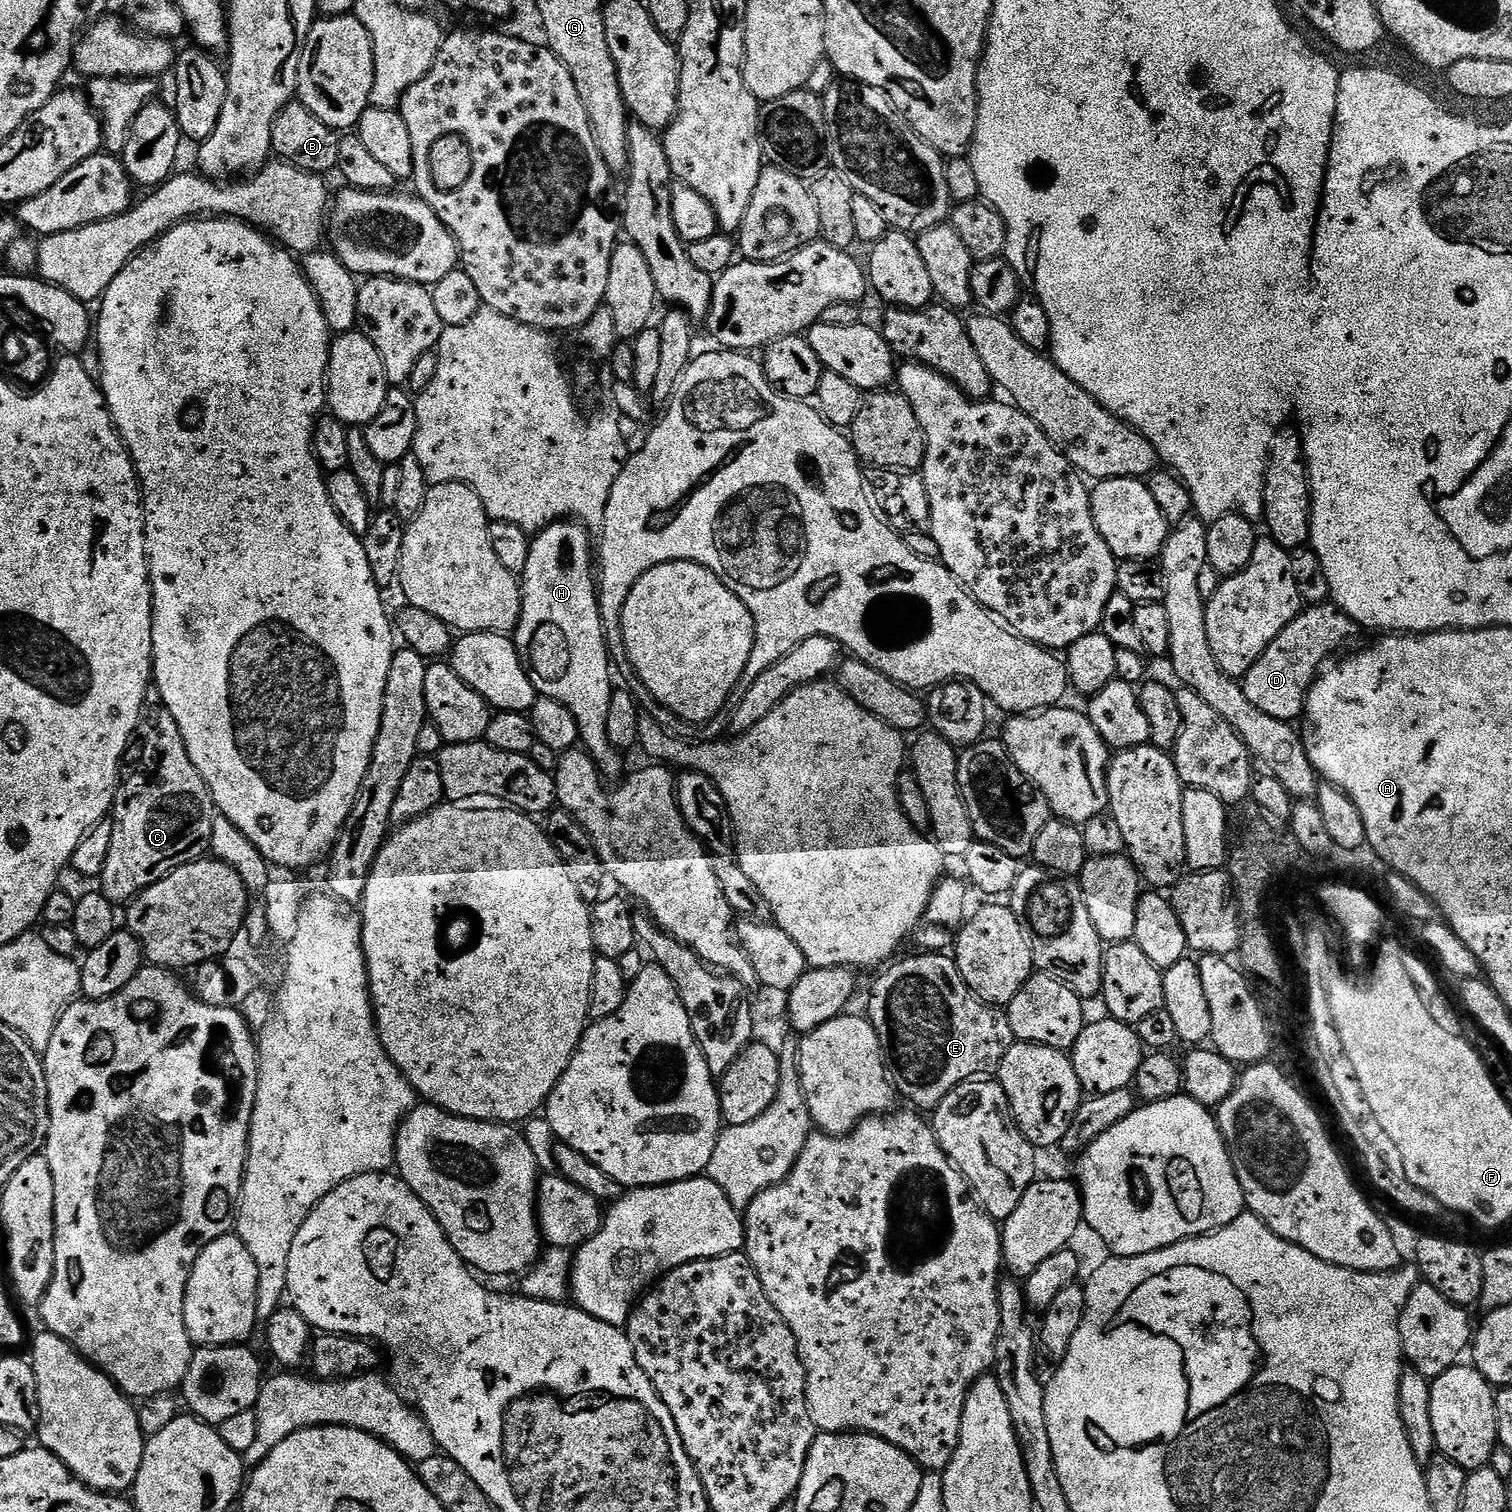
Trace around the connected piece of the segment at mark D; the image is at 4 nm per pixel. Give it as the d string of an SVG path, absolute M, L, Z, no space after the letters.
M1331 602L1316 604L1313 608L1305 607L1242 678L1246 698L1272 718L1289 722L1299 719L1312 684L1325 667L1324 659L1331 652L1343 653L1343 648L1355 638L1356 632L1358 625Z

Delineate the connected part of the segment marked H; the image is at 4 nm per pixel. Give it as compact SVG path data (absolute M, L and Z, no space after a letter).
M557 522L548 525L532 540L530 559L526 561L522 577L520 620L514 629L514 639L520 660L537 693L554 698L554 702L562 702L562 706L574 714L574 722L578 722L579 743L596 763L601 776L623 777L621 749L615 748L610 742L610 734L606 734L606 718L610 718L610 698L614 685L608 673L610 649L604 638L604 623L600 617L598 576L594 571L594 540L588 536L591 536L589 529L579 522Z

